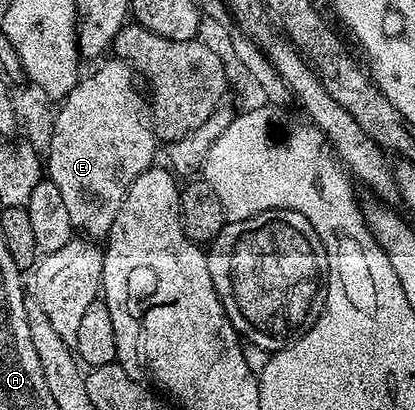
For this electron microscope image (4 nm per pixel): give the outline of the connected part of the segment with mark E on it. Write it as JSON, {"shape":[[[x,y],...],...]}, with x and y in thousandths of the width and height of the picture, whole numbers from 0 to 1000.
{"shape":[[[258,139],[239,159],[222,183],[202,180],[190,205],[140,254],[130,273],[125,339],[108,371],[111,434],[137,451],[147,483],[157,488],[173,556],[222,588],[255,585],[320,441],[376,395],[378,356],[364,254],[357,234],[347,224],[342,232],[325,205],[330,183],[316,156],[284,139]]]}

